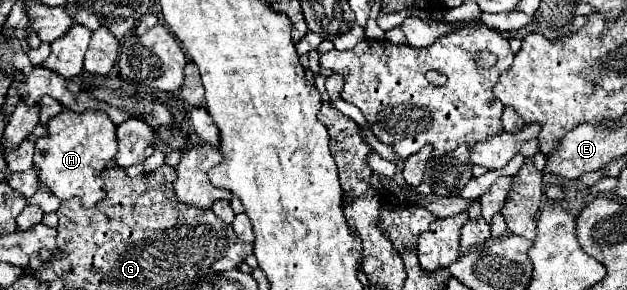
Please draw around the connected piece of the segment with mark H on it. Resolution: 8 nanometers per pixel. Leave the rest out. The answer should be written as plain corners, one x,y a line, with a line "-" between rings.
61,110
47,122
47,136
37,138
35,142
35,168
39,172
39,182
49,188
61,200
79,198
81,206
93,208
99,200
105,198
105,182
101,170
113,162
117,154
115,124
105,112
71,112

